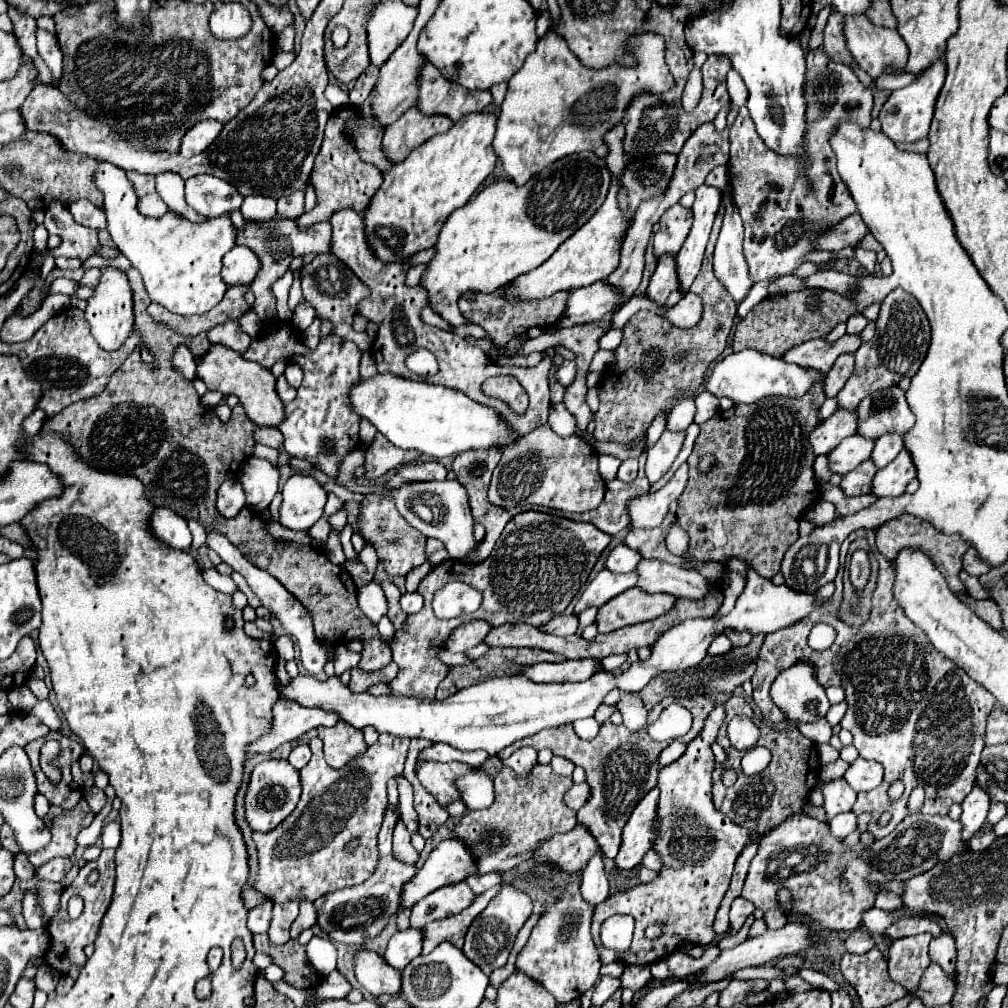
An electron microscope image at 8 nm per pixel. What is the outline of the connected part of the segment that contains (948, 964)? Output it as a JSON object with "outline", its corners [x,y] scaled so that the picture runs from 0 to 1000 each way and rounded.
{"outline":[[[936,925],[932,931],[926,931],[926,935],[922,937],[922,950],[930,954],[938,962],[938,966],[943,968],[947,962],[947,950],[949,950],[945,929]]]}

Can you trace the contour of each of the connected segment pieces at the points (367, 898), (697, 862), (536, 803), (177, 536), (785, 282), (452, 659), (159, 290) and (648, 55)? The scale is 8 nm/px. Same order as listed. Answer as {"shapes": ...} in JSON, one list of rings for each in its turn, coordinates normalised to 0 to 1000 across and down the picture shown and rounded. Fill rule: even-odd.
{"shapes":[[[[382,804],[382,813],[376,825],[376,855],[370,869],[356,879],[326,885],[326,889],[318,889],[318,893],[313,893],[313,901],[316,907],[314,917],[328,929],[328,933],[342,937],[360,937],[364,931],[372,931],[382,921],[386,909],[390,909],[396,903],[398,881],[412,867],[412,859],[390,853],[388,829],[394,817],[394,810],[394,804]]],[[[713,698],[703,708],[703,714],[699,716],[695,730],[682,738],[682,746],[668,758],[658,760],[654,764],[652,782],[656,784],[656,790],[652,798],[648,843],[654,847],[658,861],[652,865],[652,871],[644,877],[614,883],[590,901],[586,927],[592,938],[597,938],[596,917],[604,909],[624,907],[630,911],[630,929],[628,937],[622,942],[624,948],[618,944],[620,958],[650,956],[654,952],[660,952],[678,937],[703,938],[711,931],[711,927],[707,925],[707,913],[715,897],[715,891],[723,881],[729,853],[743,835],[753,835],[755,831],[753,825],[727,817],[721,810],[709,804],[705,794],[705,766],[709,760],[705,736],[709,736],[709,730],[718,714],[719,700]],[[646,917],[658,919],[658,927],[650,933],[642,933],[638,929],[638,923]]],[[[531,758],[529,764],[517,772],[507,762],[497,762],[491,768],[491,796],[483,804],[463,806],[449,821],[449,829],[467,843],[473,857],[473,867],[503,865],[529,849],[529,841],[551,827],[570,821],[570,806],[561,800],[559,788],[566,782],[566,772],[549,770],[547,760]]],[[[156,504],[152,508],[150,528],[152,532],[156,532],[156,536],[168,540],[170,544],[186,546],[189,542],[189,528],[186,517],[168,504]]],[[[777,274],[777,276],[773,276],[771,280],[767,280],[767,282],[763,284],[763,290],[765,290],[765,292],[779,292],[779,290],[793,289],[795,280],[797,280],[795,276]]],[[[441,643],[434,645],[434,653],[443,661],[455,661],[455,659],[465,659],[467,657],[461,649],[447,649],[447,647],[441,647]]],[[[98,161],[94,171],[96,187],[104,192],[106,228],[118,250],[138,268],[150,300],[164,304],[178,313],[203,312],[219,300],[225,282],[219,276],[219,256],[233,244],[233,224],[227,214],[209,216],[201,222],[191,222],[186,216],[166,210],[160,216],[144,216],[136,208],[136,192],[124,171],[108,161]]],[[[545,30],[535,38],[533,50],[521,58],[519,65],[505,79],[489,139],[489,149],[499,163],[499,169],[513,185],[521,183],[529,173],[563,153],[594,147],[600,131],[616,121],[620,103],[624,103],[628,91],[636,91],[636,87],[644,87],[644,91],[662,91],[668,85],[668,75],[664,75],[664,67],[660,67],[660,46],[656,44],[656,36],[632,36],[632,40],[624,40],[624,46],[632,48],[632,60],[636,60],[632,67],[600,67],[600,71],[584,71],[584,67],[576,67],[576,62],[564,52],[564,46],[553,32]]]]}

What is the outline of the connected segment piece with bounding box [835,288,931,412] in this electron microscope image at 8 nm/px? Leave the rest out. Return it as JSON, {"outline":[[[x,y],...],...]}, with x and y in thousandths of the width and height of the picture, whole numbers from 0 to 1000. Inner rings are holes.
{"outline":[[[896,286],[884,288],[874,302],[868,333],[862,339],[854,341],[852,347],[848,349],[848,355],[850,355],[848,367],[846,367],[844,375],[840,377],[838,385],[828,393],[830,405],[844,409],[850,405],[850,401],[858,393],[862,393],[878,383],[892,381],[892,377],[896,373],[904,375],[912,367],[914,359],[918,357],[922,339],[924,339],[924,323],[922,323],[920,312],[916,310],[914,302]]]}

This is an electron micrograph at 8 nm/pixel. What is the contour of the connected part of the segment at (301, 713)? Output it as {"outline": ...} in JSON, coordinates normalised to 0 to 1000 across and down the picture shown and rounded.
{"outline":[[[275,694],[271,698],[267,726],[245,740],[245,750],[267,748],[279,738],[299,732],[309,722],[330,718],[334,718],[334,710],[328,706],[318,706],[318,702],[295,702],[295,698],[287,698],[287,694]]]}

